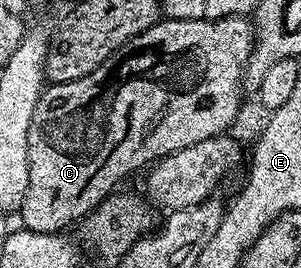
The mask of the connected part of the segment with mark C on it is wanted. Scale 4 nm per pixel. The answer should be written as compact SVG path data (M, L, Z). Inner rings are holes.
M227 16L217 20L174 20L162 18L150 30L130 38L98 70L78 78L74 82L61 84L49 83L40 94L40 101L34 110L34 118L30 118L30 134L28 135L28 165L30 166L30 186L26 186L26 202L22 202L20 213L25 229L29 232L63 233L72 223L83 221L84 217L96 209L108 196L117 191L116 183L127 178L131 172L147 169L149 165L162 156L170 156L173 152L182 150L186 146L194 146L194 142L206 142L211 136L222 136L229 131L228 127L236 120L240 112L240 92L244 67L252 53L254 39L254 24L251 19L243 16Z

